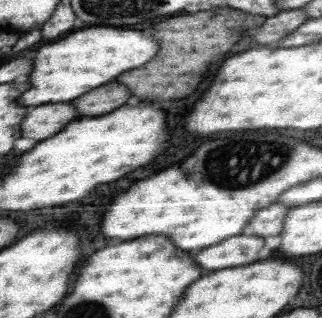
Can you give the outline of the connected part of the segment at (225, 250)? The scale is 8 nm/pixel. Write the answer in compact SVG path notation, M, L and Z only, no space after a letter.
M263 237L227 238L227 242L219 242L219 246L209 246L207 250L199 250L195 254L195 258L199 258L199 266L203 266L203 270L243 266L243 264L255 262L259 258L259 250L263 246L265 246Z

